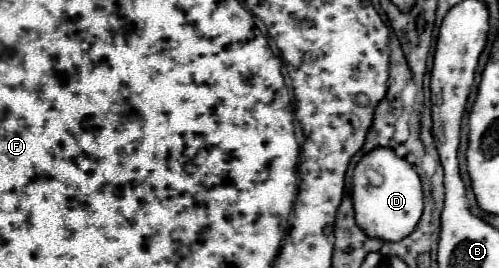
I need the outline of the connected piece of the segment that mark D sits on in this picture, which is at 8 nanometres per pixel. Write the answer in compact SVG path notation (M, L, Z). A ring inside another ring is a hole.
M377 148L365 154L353 174L353 208L355 222L367 236L387 242L399 242L407 238L415 230L423 212L423 190L419 174L411 164L407 164L405 158L395 156L391 148ZM367 168L373 168L383 176L381 186L373 186L367 180Z

